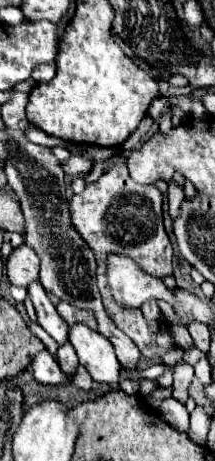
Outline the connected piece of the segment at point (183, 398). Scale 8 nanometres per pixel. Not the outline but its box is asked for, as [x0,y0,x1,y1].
[172,362,194,404]

